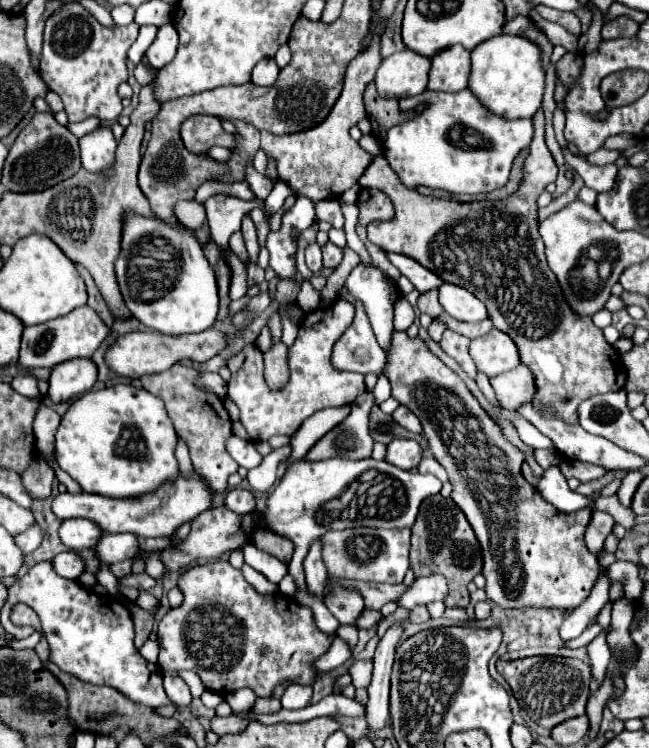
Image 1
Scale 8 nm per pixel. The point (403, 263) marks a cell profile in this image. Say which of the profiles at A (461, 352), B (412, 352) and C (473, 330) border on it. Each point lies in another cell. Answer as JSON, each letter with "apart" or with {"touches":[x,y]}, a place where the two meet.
{"A":"apart","B":"apart","C":"apart"}

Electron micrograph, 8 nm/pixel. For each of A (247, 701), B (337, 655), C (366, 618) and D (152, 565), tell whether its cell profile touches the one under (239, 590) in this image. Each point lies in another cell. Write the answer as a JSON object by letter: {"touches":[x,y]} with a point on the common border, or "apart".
{"A":{"touches":[242,688]},"B":{"touches":[319,657]},"C":"apart","D":"apart"}

